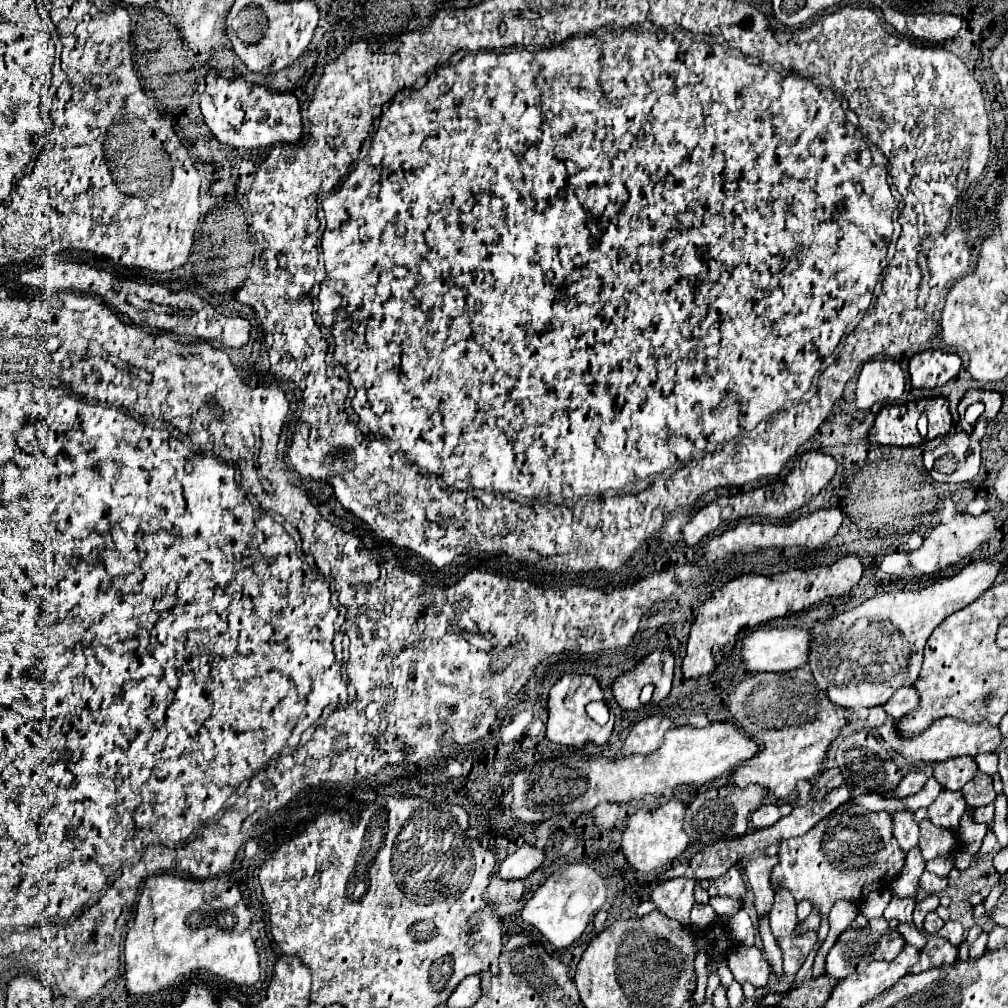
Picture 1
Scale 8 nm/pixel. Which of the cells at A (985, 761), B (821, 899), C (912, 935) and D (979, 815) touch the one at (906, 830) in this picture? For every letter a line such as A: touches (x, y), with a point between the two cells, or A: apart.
A: apart
B: touches (895, 836)
C: apart
D: apart

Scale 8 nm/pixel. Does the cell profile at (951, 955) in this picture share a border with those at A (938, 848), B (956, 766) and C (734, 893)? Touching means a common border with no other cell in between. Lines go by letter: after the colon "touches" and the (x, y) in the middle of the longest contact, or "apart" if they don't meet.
A: apart
B: apart
C: apart

